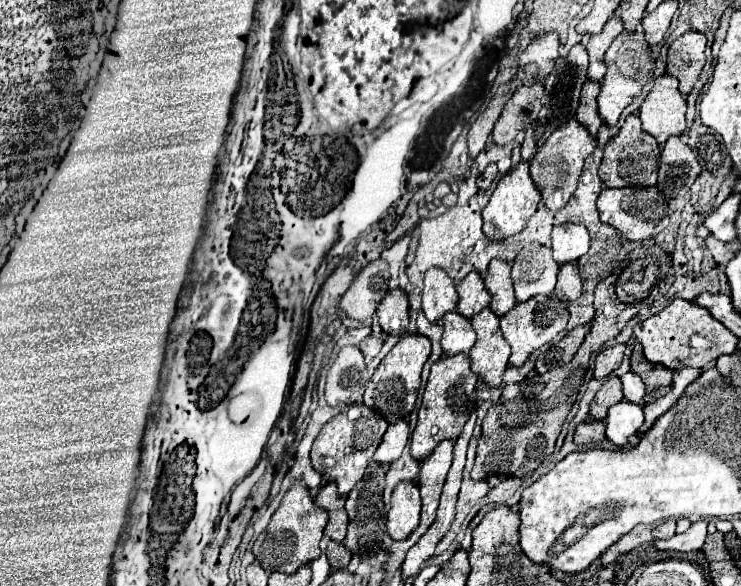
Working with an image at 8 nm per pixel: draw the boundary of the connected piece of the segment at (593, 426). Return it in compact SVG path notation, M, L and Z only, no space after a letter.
M588 420L588 422L582 422L576 432L574 432L574 442L578 446L586 446L586 444L596 444L604 440L604 424L602 422L596 422L596 420Z

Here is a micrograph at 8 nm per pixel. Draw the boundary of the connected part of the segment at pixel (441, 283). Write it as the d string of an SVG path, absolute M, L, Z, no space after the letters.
M430 268L424 276L422 310L430 322L438 322L446 312L456 310L458 292L454 280L442 268Z

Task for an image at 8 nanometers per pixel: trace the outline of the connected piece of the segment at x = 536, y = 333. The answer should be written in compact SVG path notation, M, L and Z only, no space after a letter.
M554 294L550 296L534 296L528 302L518 302L514 304L514 308L510 312L506 312L504 318L500 318L500 330L504 334L504 340L510 344L512 354L510 354L510 364L514 366L522 366L528 356L544 346L546 342L550 342L558 332L562 332L566 328L568 322L568 310L566 310L566 302L558 300Z

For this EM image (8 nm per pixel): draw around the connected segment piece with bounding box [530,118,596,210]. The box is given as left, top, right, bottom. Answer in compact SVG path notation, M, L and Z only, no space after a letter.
M576 118L568 120L568 124L554 130L550 138L544 142L544 146L538 148L536 156L530 162L530 174L536 186L540 188L542 200L548 210L560 210L570 200L570 196L576 190L578 178L582 174L584 160L586 156L592 154L594 148L596 148L596 138L590 136L590 132Z

